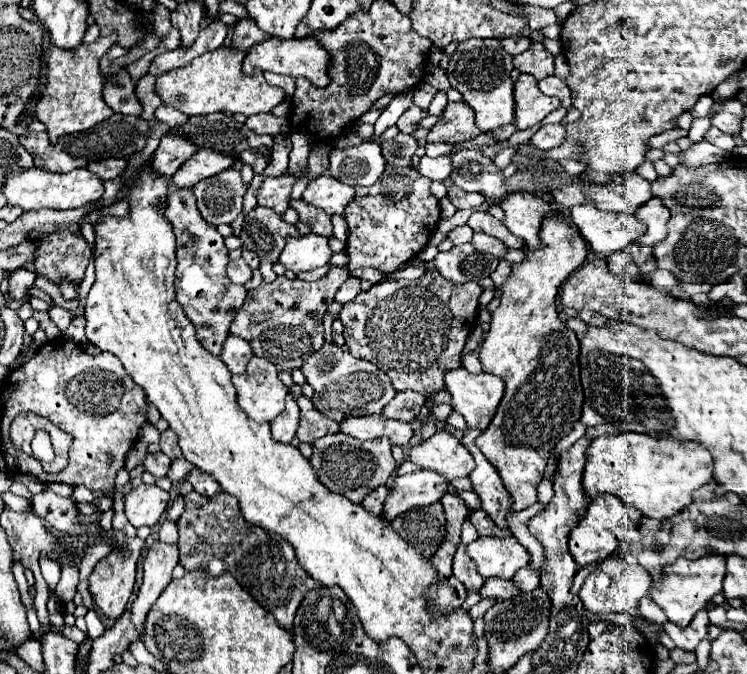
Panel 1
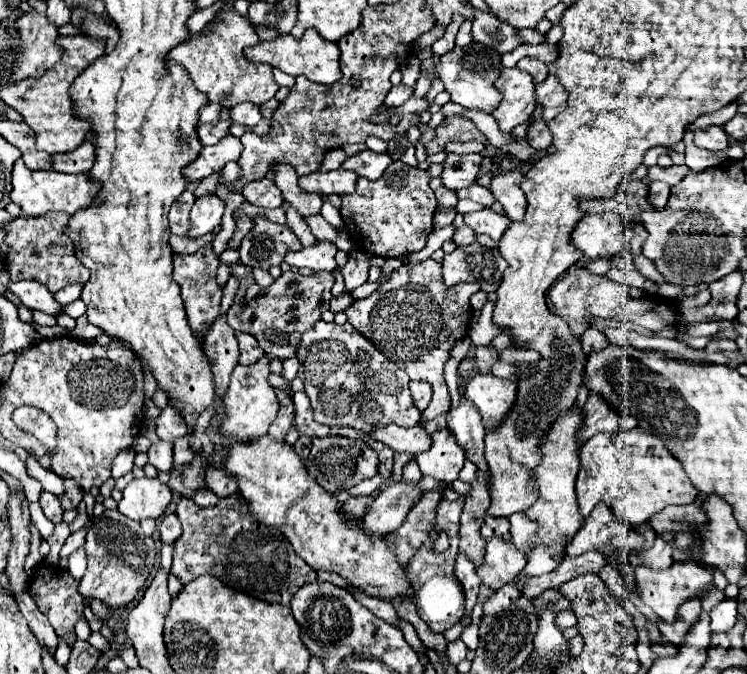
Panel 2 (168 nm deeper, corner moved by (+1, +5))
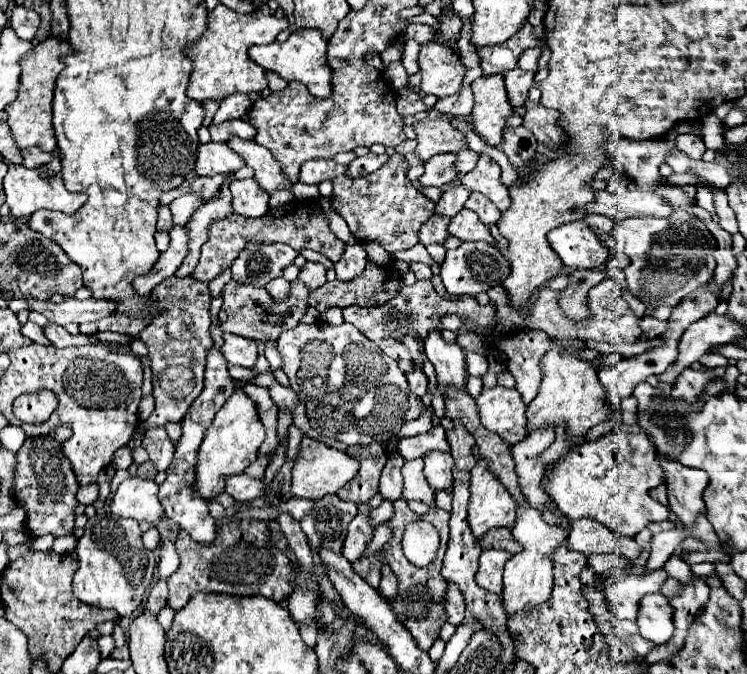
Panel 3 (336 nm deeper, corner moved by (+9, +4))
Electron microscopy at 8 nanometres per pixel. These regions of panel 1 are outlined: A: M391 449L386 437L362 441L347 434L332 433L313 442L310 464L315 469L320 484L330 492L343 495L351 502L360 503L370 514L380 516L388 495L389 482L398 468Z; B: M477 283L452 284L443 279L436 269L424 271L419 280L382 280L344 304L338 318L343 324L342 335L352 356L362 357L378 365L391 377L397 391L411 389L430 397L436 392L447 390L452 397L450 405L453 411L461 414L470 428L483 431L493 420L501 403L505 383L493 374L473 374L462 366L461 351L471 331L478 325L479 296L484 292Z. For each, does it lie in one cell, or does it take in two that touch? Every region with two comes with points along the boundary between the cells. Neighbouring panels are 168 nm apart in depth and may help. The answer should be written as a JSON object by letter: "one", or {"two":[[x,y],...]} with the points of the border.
{"A":{"two":[[388,485],[384,484],[375,487],[360,503]]},"B":{"two":[[461,365],[450,369],[443,376],[443,383],[446,389]]}}

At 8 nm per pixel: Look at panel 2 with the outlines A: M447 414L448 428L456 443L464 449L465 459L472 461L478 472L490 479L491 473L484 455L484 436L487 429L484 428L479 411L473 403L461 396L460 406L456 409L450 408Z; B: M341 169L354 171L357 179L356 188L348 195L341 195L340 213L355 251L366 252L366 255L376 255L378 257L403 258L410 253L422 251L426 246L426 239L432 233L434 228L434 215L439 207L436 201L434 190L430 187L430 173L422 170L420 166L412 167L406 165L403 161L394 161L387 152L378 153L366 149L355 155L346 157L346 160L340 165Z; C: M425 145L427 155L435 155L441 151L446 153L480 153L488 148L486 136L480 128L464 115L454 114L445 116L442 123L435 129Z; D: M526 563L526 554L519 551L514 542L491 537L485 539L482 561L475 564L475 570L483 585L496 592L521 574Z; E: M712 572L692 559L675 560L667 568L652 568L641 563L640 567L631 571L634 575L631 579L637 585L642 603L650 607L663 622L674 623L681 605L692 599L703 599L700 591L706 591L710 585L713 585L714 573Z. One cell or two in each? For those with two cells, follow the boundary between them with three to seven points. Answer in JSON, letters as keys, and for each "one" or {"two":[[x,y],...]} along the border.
{"A":"one","B":{"two":[[392,160],[378,178],[359,177]]},"C":{"two":[[486,143],[479,140],[452,140],[443,149]]},"D":"one","E":"one"}

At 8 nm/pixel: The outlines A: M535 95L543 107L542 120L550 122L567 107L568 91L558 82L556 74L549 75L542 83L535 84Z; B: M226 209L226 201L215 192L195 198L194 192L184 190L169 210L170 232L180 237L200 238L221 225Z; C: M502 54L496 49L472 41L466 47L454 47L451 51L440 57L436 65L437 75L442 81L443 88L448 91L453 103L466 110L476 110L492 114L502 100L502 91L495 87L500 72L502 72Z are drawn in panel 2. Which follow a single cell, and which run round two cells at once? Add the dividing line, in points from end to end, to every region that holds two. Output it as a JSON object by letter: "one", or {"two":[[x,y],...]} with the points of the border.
{"A":"one","B":{"two":[[196,198],[189,210],[190,227],[188,234]]},"C":"one"}

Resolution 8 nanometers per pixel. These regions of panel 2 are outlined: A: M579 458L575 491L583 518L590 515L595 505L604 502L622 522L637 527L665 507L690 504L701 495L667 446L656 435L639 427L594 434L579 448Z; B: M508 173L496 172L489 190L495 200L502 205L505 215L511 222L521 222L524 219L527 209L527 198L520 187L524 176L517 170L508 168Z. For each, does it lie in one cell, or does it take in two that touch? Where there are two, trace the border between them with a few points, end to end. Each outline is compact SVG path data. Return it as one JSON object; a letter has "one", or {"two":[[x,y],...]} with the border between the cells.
{"A":"one","B":"one"}

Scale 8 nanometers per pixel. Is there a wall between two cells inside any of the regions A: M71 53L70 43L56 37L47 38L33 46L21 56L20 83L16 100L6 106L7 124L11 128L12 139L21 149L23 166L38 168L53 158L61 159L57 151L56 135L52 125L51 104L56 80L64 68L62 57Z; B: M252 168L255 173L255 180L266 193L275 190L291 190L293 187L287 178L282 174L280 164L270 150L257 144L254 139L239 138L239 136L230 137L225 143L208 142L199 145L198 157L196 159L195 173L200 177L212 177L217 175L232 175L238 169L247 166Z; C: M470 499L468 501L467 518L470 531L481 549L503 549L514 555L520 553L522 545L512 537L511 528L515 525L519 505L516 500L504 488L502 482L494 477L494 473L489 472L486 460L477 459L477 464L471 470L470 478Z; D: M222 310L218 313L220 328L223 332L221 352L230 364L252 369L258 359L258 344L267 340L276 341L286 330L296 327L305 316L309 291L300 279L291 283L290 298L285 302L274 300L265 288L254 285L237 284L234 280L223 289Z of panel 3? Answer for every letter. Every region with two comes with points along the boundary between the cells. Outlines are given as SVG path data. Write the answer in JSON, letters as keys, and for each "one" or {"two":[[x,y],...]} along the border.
{"A":{"two":[[21,150],[34,146],[44,151],[57,151]]},"B":{"two":[[225,142],[243,159],[246,165]]},"C":{"two":[[510,529],[505,526],[491,528],[479,542]]},"D":{"two":[[223,333],[228,332],[249,336],[258,343]]}}

